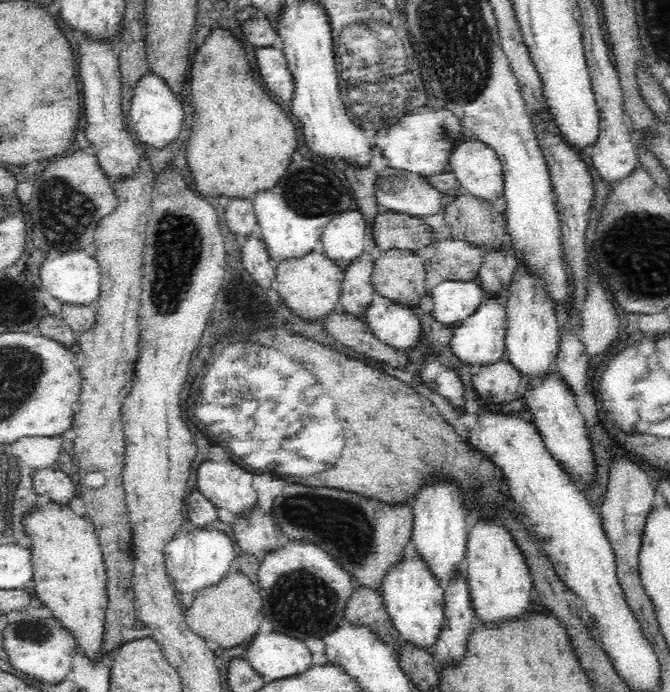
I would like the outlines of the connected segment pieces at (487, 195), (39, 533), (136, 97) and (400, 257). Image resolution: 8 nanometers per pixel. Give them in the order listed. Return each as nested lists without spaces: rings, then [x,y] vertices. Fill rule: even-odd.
[[[463,136],[457,139],[450,151],[449,165],[460,181],[461,192],[488,202],[501,201],[505,188],[503,166],[492,147]]]
[[[50,504],[38,506],[25,514],[23,525],[33,545],[31,559],[33,562],[33,580],[36,584],[36,596],[44,607],[52,610],[53,618],[68,629],[80,644],[80,653],[94,664],[106,660],[103,642],[106,634],[106,609],[110,598],[108,595],[107,568],[100,546],[99,536],[92,522],[82,515],[77,515],[68,505]]]
[[[148,72],[140,77],[134,87],[130,109],[127,124],[134,130],[138,142],[147,148],[164,148],[179,136],[185,119],[183,105],[160,75]]]
[[[414,251],[382,252],[372,271],[374,290],[396,303],[416,306],[426,292],[427,263]]]

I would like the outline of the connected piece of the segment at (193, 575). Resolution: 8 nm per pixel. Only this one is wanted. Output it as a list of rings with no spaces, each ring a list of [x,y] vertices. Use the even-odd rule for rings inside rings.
[[[200,527],[190,532],[176,533],[164,549],[165,565],[169,579],[178,592],[196,592],[220,582],[230,566],[234,564],[234,542],[230,538],[211,527]]]

